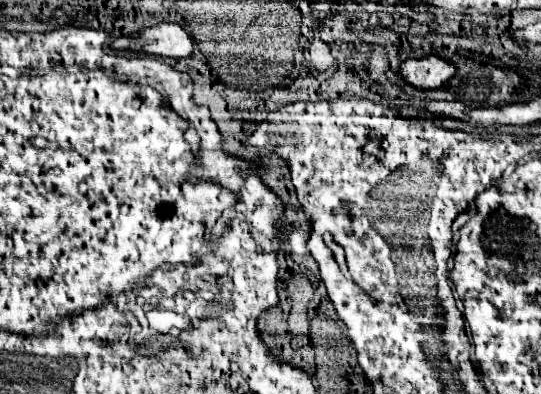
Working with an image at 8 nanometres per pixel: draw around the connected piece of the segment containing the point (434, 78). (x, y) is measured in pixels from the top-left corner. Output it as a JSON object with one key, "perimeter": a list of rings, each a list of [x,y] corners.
{"perimeter":[[[428,54],[422,58],[410,58],[400,66],[400,74],[418,88],[438,88],[448,82],[458,68],[436,54]]]}

